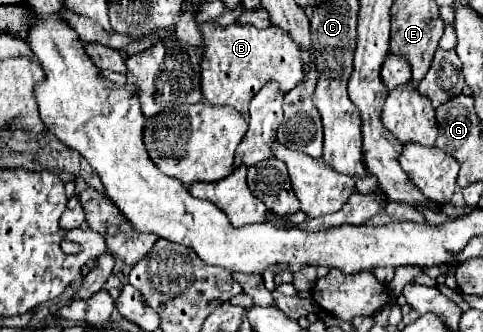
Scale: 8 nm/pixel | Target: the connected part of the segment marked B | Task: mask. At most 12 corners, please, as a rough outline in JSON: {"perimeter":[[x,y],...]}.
{"perimeter":[[200,23],[202,93],[248,119],[260,87],[288,93],[300,49],[282,27]]}

